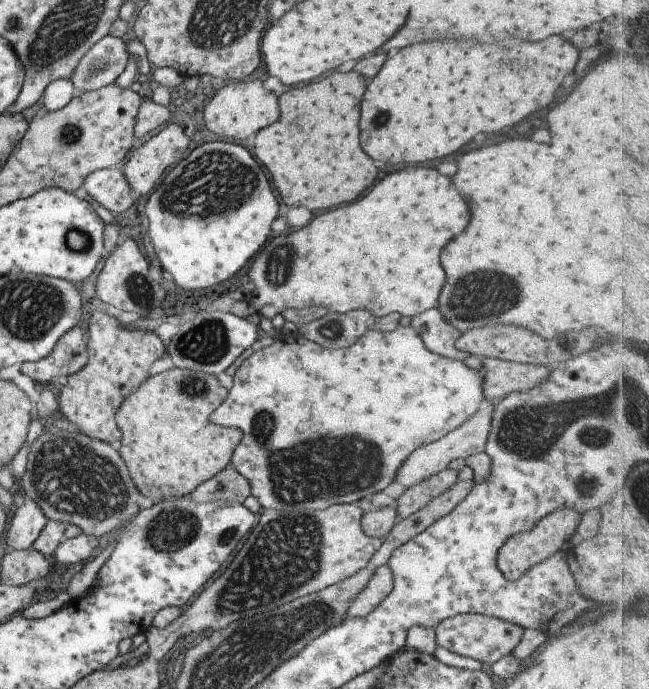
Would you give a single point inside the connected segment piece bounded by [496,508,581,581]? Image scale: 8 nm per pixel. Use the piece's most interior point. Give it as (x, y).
(519, 553)

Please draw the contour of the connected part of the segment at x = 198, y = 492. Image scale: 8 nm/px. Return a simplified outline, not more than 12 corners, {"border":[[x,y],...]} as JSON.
{"border":[[231,464],[197,485],[195,503],[242,503],[250,486]]}

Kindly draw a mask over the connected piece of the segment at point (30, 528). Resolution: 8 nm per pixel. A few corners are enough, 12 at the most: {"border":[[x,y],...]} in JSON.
{"border":[[31,500],[13,513],[5,530],[7,549],[24,551],[47,522]]}

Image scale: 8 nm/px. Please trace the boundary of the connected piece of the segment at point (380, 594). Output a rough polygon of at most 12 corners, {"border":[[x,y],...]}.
{"border":[[379,565],[345,616],[361,618],[392,589],[392,574]]}

